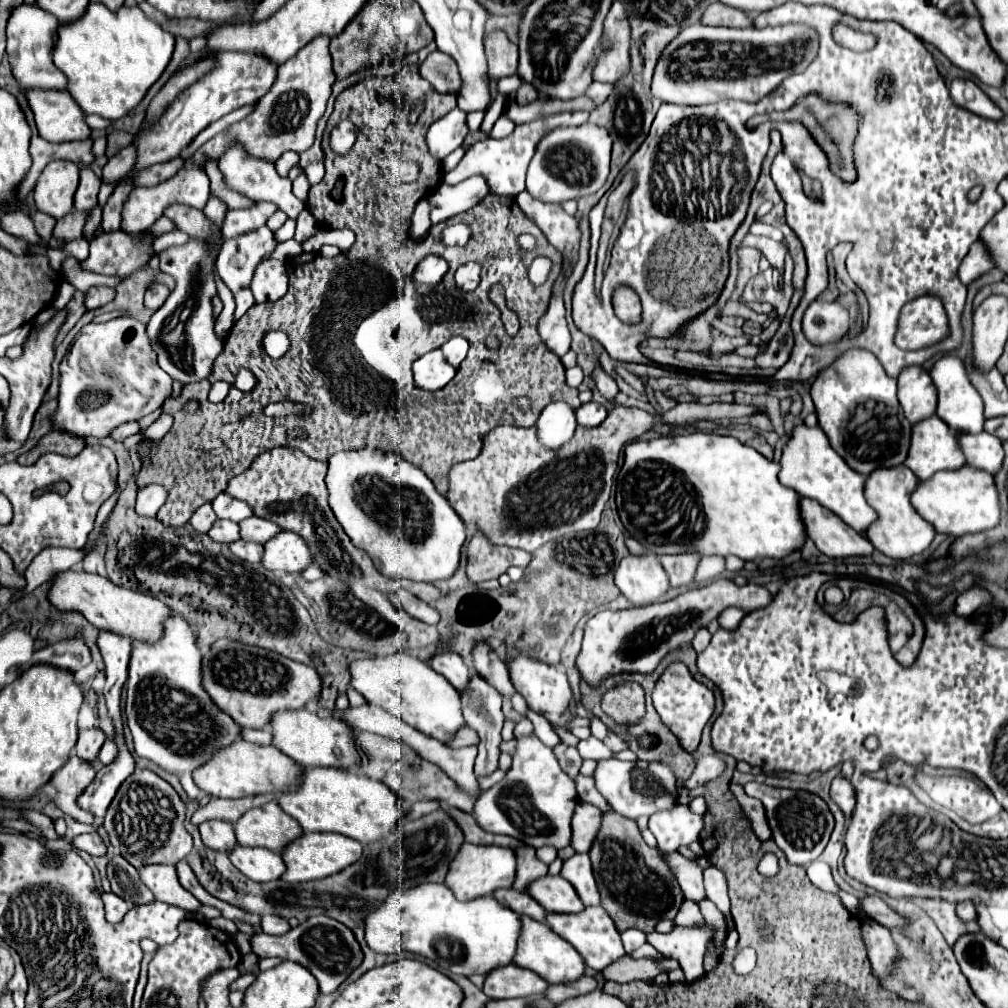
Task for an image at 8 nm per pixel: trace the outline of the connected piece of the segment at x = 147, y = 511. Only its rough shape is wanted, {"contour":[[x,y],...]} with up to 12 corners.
{"contour":[[151,483],[139,489],[135,511],[155,517],[167,489]]}

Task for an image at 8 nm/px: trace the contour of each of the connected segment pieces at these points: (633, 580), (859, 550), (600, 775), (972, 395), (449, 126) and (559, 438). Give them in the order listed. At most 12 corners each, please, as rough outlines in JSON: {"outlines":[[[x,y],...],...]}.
{"outlines":[[[627,555],[615,585],[635,605],[669,589],[657,555]],[[799,499],[805,535],[827,557],[873,545],[815,499]],[[599,759],[595,787],[623,817],[675,805],[663,763]],[[955,355],[929,371],[937,415],[955,433],[983,431],[983,401]],[[455,107],[429,127],[427,147],[443,161],[469,133]],[[549,403],[535,425],[541,443],[557,449],[577,427],[575,409]]]}

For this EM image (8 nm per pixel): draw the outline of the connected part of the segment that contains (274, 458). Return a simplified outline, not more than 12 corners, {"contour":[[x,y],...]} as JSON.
{"contour":[[259,455],[229,481],[257,517],[303,535],[315,565],[397,593],[327,505],[327,463]]}

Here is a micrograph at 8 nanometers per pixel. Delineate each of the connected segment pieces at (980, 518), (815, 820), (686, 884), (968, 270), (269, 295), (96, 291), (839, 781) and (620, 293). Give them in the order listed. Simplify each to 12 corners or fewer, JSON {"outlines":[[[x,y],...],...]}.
{"outlines":[[[971,465],[919,481],[911,505],[953,537],[993,529],[993,475]],[[747,783],[789,863],[823,853],[833,815],[821,797]],[[677,851],[659,855],[679,881],[685,899],[705,899],[703,873]],[[977,241],[963,265],[959,277],[969,285],[979,275],[995,265],[985,253],[981,241]],[[263,261],[253,275],[257,303],[287,293],[283,261]],[[91,287],[85,295],[87,309],[115,299],[111,287]],[[835,777],[831,799],[845,817],[853,815],[855,791],[849,779]],[[633,289],[613,295],[615,315],[627,325],[641,323],[641,303]]]}

